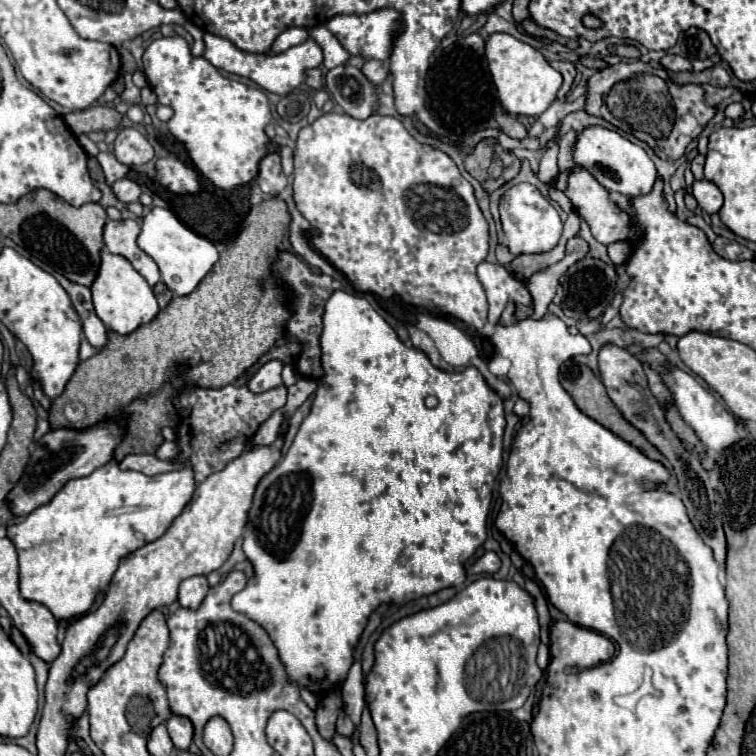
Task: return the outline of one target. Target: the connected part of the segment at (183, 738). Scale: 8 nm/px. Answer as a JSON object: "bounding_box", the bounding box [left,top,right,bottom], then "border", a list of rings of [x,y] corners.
{"bounding_box":[166,715,194,751],"border":[[[172,715],[166,721],[166,727],[168,727],[168,733],[170,733],[170,739],[172,739],[174,747],[180,749],[180,751],[188,751],[188,747],[192,743],[192,735],[194,735],[190,719],[180,717],[180,715]]]}

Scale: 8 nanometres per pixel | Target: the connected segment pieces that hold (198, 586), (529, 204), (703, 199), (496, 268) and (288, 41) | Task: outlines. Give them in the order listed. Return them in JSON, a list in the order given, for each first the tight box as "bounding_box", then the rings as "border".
[{"bounding_box":[178,575,210,609],"border":[[[196,575],[196,577],[188,577],[180,583],[180,591],[178,591],[178,601],[182,607],[186,609],[198,609],[200,603],[204,601],[206,593],[208,593],[210,585],[206,581],[204,575]]]},{"bounding_box":[500,183,562,255],"border":[[[518,183],[504,193],[504,197],[500,199],[500,217],[502,217],[504,233],[508,237],[508,249],[512,255],[546,253],[554,249],[560,241],[562,221],[558,211],[530,183]]]},{"bounding_box":[692,179,724,215],"border":[[[706,179],[694,181],[694,185],[692,185],[692,195],[696,197],[700,209],[706,211],[708,215],[718,213],[720,207],[722,207],[722,203],[724,203],[724,197],[722,197],[720,189],[718,189],[714,183],[706,181]]]},{"bounding_box":[478,261,532,325],"border":[[[484,261],[478,265],[478,279],[484,285],[484,291],[488,295],[488,323],[490,325],[498,323],[508,301],[516,303],[518,317],[526,317],[532,313],[532,297],[526,285],[520,279],[516,279],[506,267]]]},{"bounding_box":[268,27,308,55],"border":[[[290,27],[286,29],[284,33],[280,33],[274,41],[274,45],[270,47],[268,55],[278,55],[280,51],[286,51],[288,47],[294,47],[294,45],[300,45],[304,43],[304,39],[308,39],[308,29],[302,29],[302,27]]]}]

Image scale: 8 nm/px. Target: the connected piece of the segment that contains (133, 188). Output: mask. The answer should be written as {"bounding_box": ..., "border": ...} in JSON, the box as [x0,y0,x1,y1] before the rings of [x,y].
{"bounding_box":[112,177,142,203],"border":[[[128,177],[116,181],[116,183],[112,185],[112,191],[114,191],[114,195],[116,195],[122,203],[138,201],[138,197],[140,197],[140,193],[142,193],[140,187],[138,187],[138,183],[134,183],[134,181],[128,179]]]}

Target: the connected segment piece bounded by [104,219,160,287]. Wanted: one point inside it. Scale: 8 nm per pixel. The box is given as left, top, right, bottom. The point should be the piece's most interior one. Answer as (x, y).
(120, 237)

